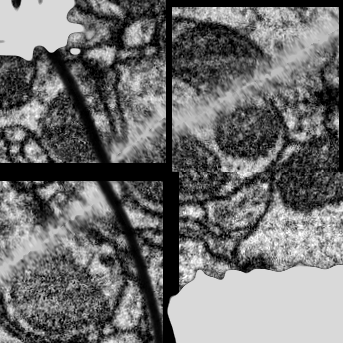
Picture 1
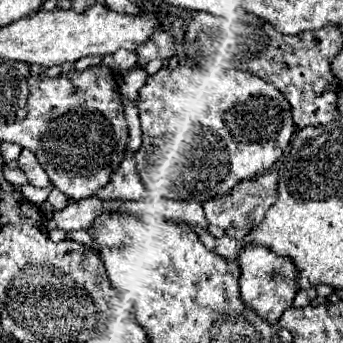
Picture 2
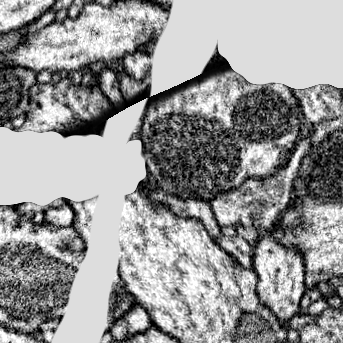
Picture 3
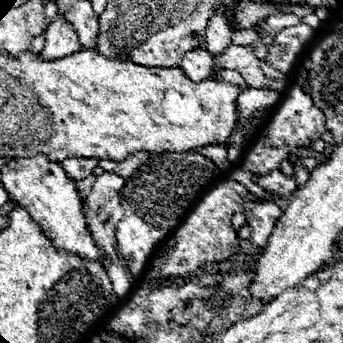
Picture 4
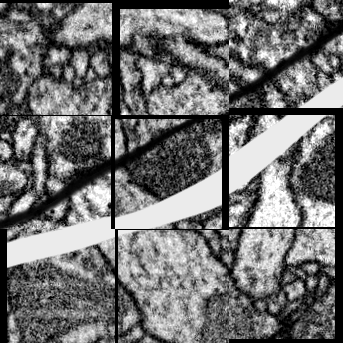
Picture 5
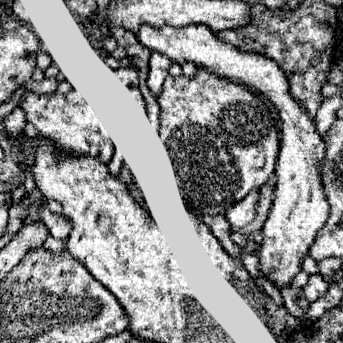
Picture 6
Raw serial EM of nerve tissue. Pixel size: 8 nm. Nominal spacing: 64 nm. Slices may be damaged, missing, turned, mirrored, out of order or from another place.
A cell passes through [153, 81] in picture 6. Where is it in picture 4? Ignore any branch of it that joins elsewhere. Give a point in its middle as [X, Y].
[260, 217]

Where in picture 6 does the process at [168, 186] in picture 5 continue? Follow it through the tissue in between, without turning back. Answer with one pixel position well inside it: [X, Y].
[216, 139]

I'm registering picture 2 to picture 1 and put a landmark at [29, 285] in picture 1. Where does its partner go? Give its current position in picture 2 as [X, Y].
[23, 290]

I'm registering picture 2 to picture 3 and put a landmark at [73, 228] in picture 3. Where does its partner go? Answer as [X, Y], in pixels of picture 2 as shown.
[89, 250]

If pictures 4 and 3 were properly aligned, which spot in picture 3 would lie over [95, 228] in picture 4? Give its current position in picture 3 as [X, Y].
[274, 198]

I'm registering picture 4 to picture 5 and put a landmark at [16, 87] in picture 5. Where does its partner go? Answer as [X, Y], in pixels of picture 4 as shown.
[328, 102]

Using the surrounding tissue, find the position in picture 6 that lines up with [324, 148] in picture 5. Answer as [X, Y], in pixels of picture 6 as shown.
[342, 145]

